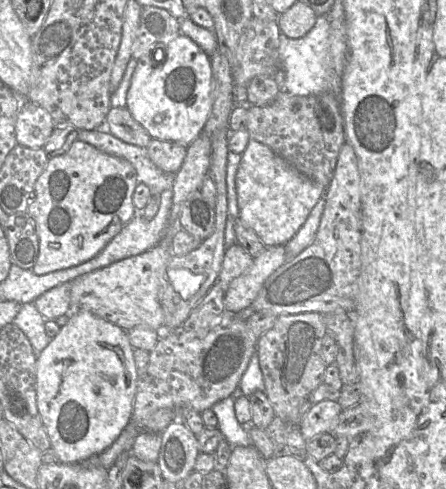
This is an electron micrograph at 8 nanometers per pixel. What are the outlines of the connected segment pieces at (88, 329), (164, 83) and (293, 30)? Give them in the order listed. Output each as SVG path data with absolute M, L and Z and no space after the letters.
M70 310L70 313L72 315L68 323L61 327L57 336L51 339L47 347L38 353L36 360L36 402L38 411L48 433L51 448L55 451L59 462L63 464L82 463L102 453L113 444L131 420L138 379L134 348L129 341L126 330L95 316L87 310Z
M183 34L168 40L164 47L157 46L153 53L155 50L163 50L163 59L155 62L151 55L144 55L138 60L127 93L126 108L151 138L189 146L203 132L212 109L210 56Z
M298 1L285 13L279 15L277 23L285 36L299 39L311 31L317 18L318 16L311 7Z

